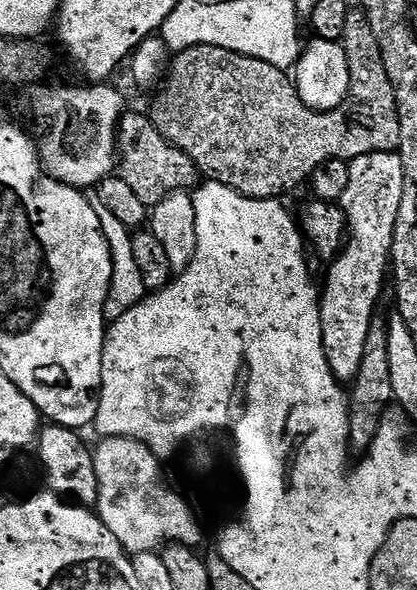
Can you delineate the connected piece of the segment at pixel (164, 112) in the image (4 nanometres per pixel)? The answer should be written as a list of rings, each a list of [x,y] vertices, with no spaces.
[[[354,25],[347,35],[347,53],[349,56],[349,66],[353,70],[353,85],[351,93],[345,100],[343,106],[337,107],[335,110],[322,110],[320,112],[307,112],[307,107],[301,101],[299,92],[297,91],[297,83],[286,71],[280,70],[275,64],[267,64],[258,58],[251,56],[243,56],[239,52],[231,52],[227,48],[219,48],[218,46],[192,46],[186,50],[180,51],[176,55],[177,58],[172,59],[171,65],[167,70],[167,77],[164,79],[163,85],[160,87],[161,95],[157,98],[157,103],[153,106],[151,117],[153,123],[159,128],[159,132],[168,142],[180,148],[184,154],[191,156],[191,160],[202,171],[205,170],[216,181],[222,182],[224,186],[229,186],[232,190],[238,190],[243,196],[248,198],[276,198],[280,199],[281,194],[289,194],[296,186],[301,186],[312,179],[318,166],[327,164],[328,161],[343,161],[348,163],[350,160],[359,156],[367,156],[371,152],[387,152],[388,150],[396,151],[401,144],[401,113],[397,110],[397,87],[391,80],[391,76],[387,72],[387,68],[381,59],[381,49],[377,43],[377,38],[368,25]]]

